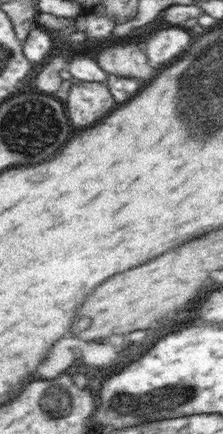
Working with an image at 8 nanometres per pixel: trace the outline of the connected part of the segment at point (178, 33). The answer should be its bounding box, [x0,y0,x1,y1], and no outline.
[142,25,194,66]

